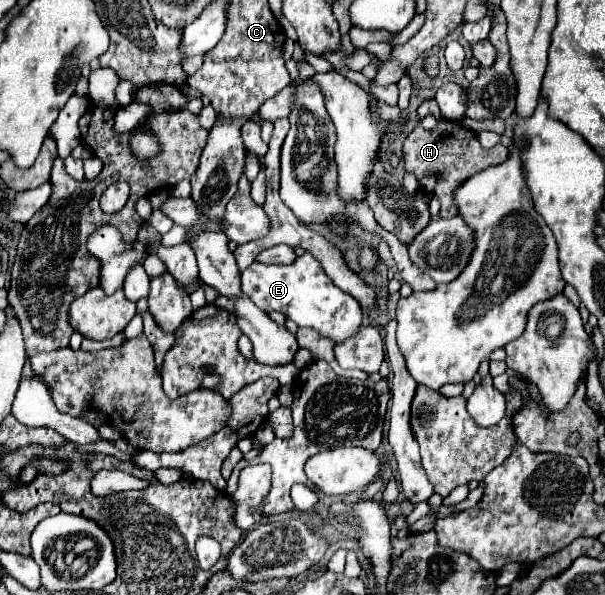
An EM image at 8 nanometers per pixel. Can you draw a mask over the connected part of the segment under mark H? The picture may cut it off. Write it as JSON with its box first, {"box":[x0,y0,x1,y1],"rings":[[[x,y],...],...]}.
{"box":[404,99,508,219],"rings":[[[434,99],[424,101],[418,107],[418,117],[426,117],[428,113],[434,113],[438,117],[438,125],[434,131],[424,131],[420,125],[406,137],[404,141],[404,163],[406,171],[412,171],[420,183],[420,189],[436,195],[440,199],[440,217],[448,219],[458,213],[458,205],[454,205],[454,189],[472,177],[472,173],[478,173],[482,169],[488,169],[490,165],[500,165],[508,155],[508,149],[504,145],[496,145],[494,149],[484,149],[476,135],[472,131],[466,131],[462,125],[454,121],[440,119],[440,109]]]}

